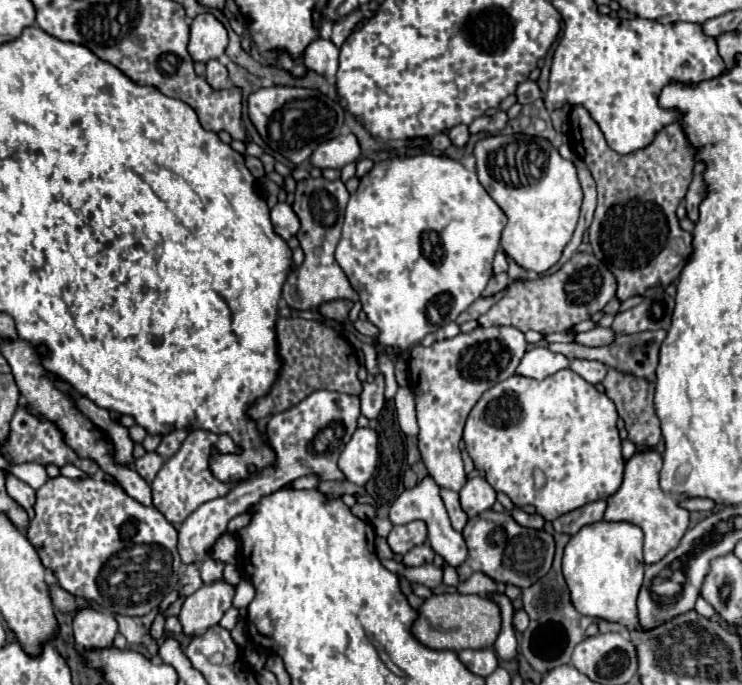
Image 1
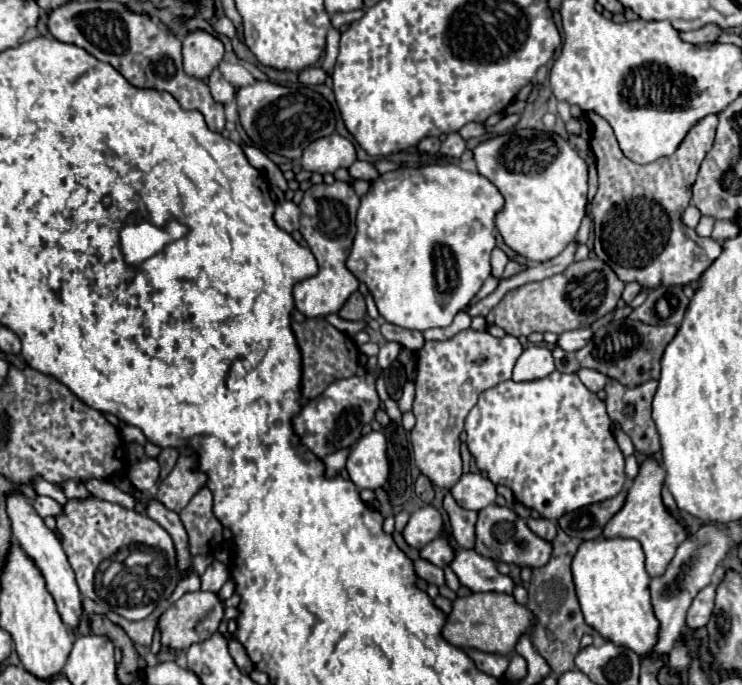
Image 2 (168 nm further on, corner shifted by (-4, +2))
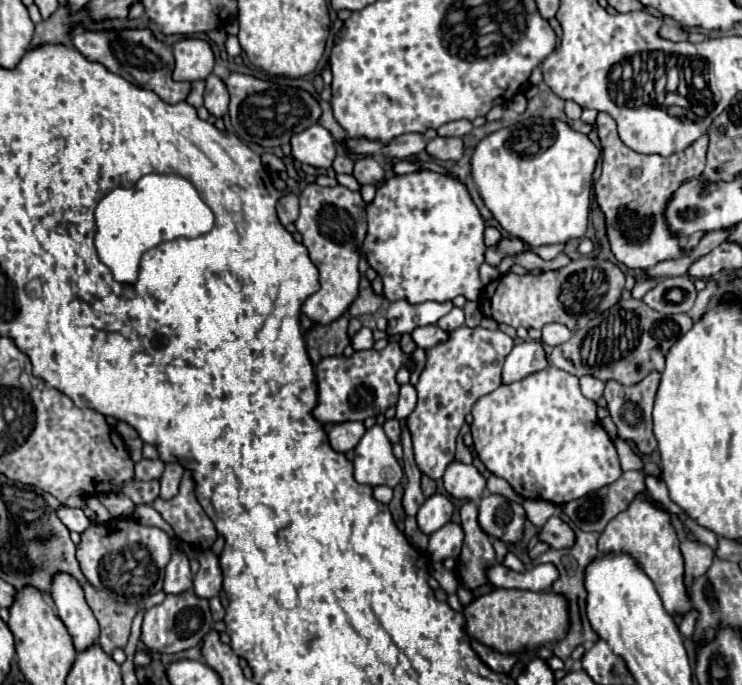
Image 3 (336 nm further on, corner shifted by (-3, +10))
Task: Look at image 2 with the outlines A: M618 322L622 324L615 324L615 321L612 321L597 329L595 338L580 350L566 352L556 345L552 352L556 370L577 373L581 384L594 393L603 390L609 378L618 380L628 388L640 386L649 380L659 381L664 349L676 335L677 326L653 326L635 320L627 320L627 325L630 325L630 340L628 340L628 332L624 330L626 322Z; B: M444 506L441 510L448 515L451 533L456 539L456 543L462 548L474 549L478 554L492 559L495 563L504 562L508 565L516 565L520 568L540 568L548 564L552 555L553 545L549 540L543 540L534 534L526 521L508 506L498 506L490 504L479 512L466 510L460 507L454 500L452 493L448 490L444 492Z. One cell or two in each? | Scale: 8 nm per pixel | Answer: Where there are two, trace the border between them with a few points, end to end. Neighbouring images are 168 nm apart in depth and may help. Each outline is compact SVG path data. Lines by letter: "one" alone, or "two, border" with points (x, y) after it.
A: two, border (577, 373), (582, 367), (591, 367), (596, 368), (609, 377)
B: two, border (477, 512), (474, 524), (474, 548)

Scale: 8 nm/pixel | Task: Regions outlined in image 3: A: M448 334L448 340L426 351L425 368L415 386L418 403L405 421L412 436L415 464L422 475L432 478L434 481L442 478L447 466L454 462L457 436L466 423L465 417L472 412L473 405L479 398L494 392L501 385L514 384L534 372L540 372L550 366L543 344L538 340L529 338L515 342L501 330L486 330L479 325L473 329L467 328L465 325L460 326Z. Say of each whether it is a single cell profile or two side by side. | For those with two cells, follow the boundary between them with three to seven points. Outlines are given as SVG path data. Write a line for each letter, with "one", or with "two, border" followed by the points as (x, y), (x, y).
A: two, border (515, 342), (502, 363), (500, 377), (502, 384)

